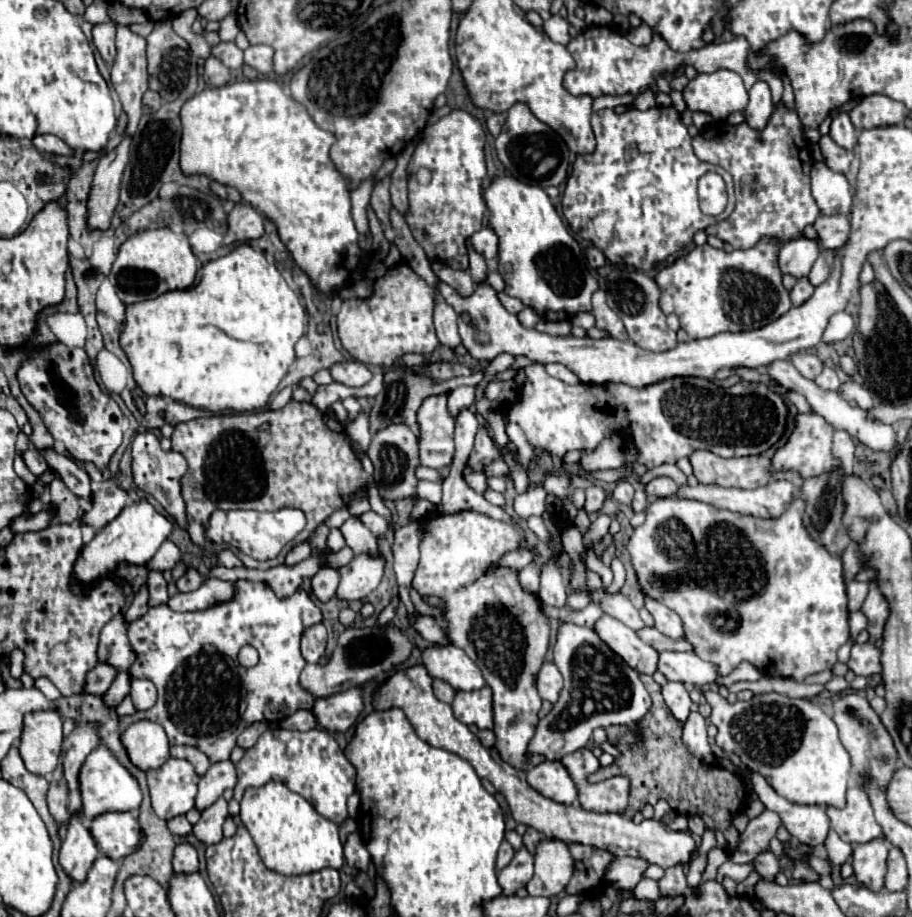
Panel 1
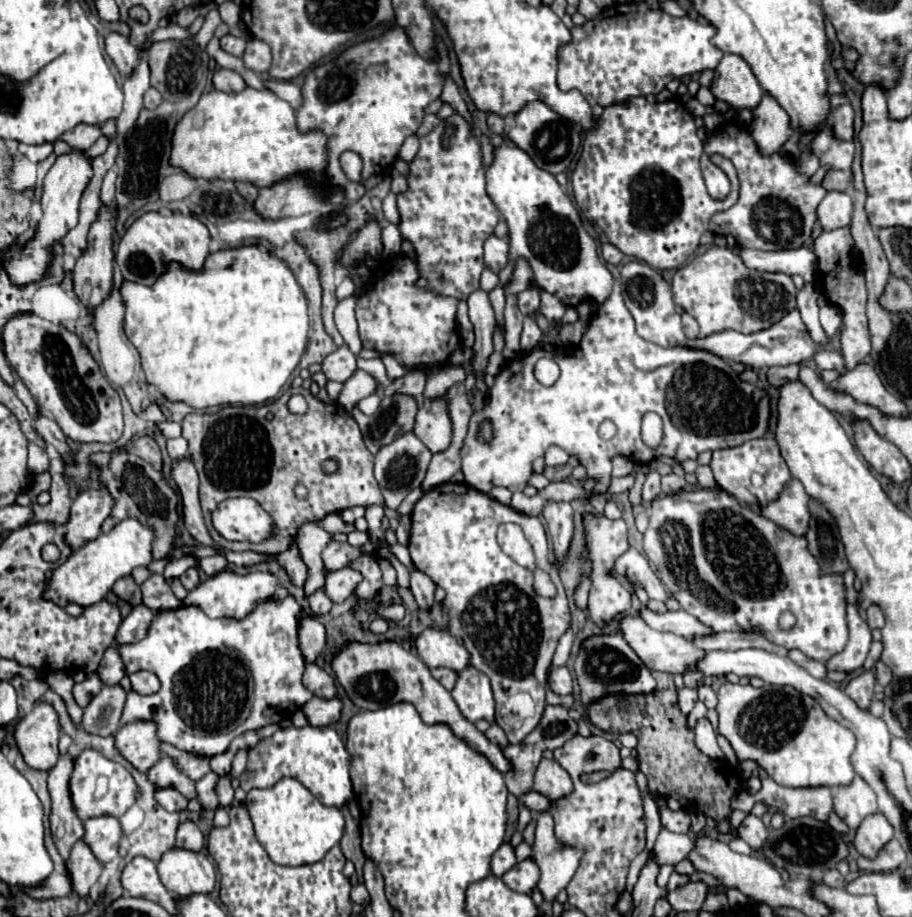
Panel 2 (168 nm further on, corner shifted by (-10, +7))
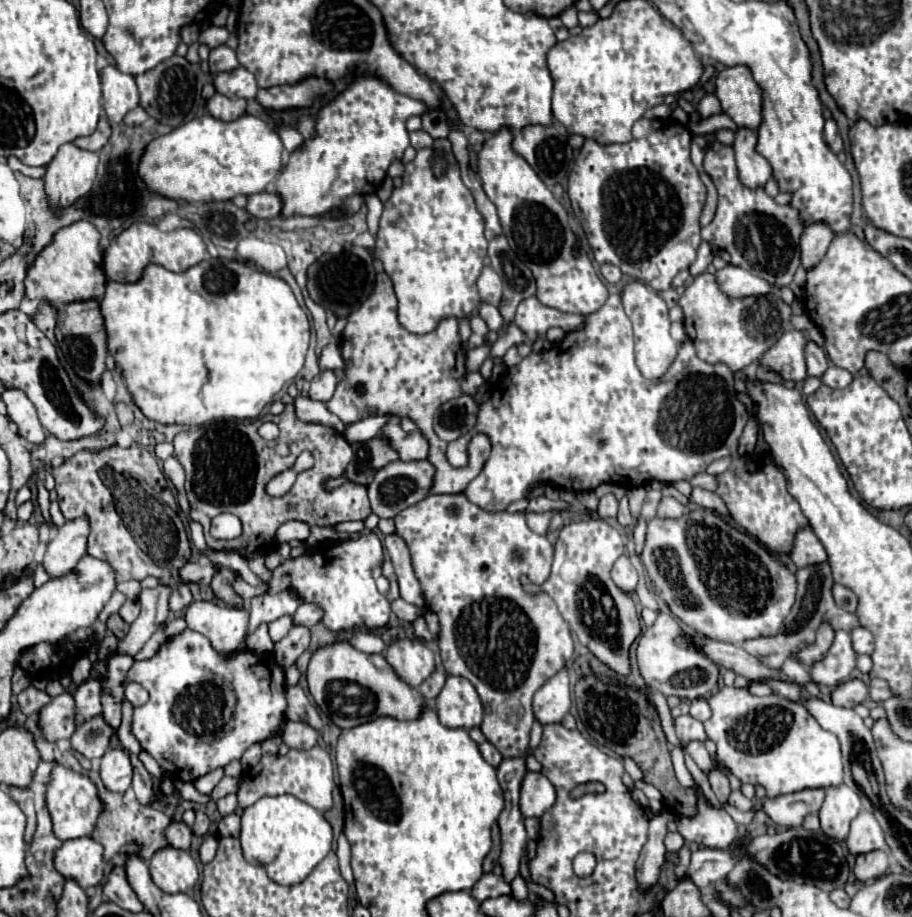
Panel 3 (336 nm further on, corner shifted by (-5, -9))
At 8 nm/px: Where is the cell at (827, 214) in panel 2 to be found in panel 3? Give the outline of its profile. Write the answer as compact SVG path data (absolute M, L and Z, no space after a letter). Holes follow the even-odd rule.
M814 222L810 224L800 240L800 250L802 250L802 266L812 268L816 266L822 256L826 254L830 242L834 240L834 232L826 222Z

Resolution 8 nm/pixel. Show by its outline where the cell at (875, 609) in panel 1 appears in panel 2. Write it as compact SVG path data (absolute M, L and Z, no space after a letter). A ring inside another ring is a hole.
M869 606L867 608L867 626L873 630L873 628L883 628L883 624L885 624L885 618L879 606Z

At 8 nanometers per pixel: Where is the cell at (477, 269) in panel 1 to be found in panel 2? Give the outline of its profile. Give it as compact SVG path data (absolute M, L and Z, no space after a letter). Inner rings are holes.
M485 268L485 272L481 274L481 288L483 288L485 292L491 292L495 286L499 286L497 274L493 274L489 268Z

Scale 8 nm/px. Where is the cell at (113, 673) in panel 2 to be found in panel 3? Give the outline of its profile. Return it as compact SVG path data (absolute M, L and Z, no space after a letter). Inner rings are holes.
M90 678L72 696L76 702L76 722L78 724L102 712L102 682L100 680Z

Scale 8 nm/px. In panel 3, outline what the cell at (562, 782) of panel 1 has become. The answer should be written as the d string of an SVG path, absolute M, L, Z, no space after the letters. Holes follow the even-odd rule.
M528 772L520 790L520 806L524 802L524 816L540 818L556 804L556 788L540 772Z

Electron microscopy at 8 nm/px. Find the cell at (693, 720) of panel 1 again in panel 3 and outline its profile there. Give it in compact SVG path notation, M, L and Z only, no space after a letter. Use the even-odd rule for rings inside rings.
M688 742L686 750L688 750L688 754L692 756L692 760L698 764L698 768L700 768L704 774L710 774L710 772L712 772L712 768L714 768L714 766L712 766L712 758L710 758L704 742Z

